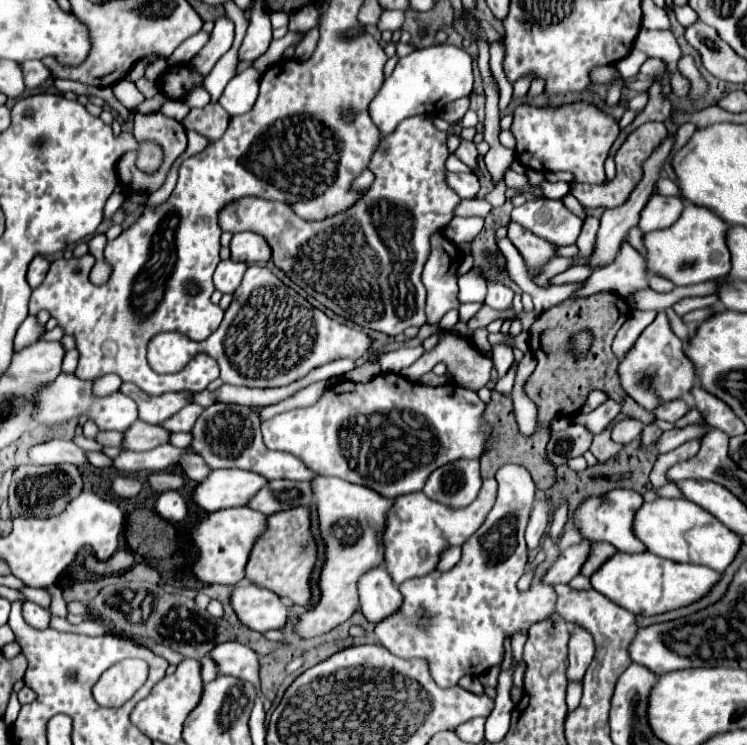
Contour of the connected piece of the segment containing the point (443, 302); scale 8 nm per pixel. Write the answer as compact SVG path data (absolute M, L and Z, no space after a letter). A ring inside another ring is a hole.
M443 234L431 236L431 250L423 266L423 286L427 288L427 322L437 324L445 312L459 308L457 280L463 252Z

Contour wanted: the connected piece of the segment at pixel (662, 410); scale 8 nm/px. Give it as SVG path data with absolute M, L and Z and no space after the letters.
M671 400L671 402L661 404L659 408L655 408L653 414L655 414L655 418L659 418L659 420L677 422L687 410L689 410L689 406L687 406L683 400Z

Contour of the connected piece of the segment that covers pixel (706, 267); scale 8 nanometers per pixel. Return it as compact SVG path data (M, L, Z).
M685 204L681 218L665 230L645 234L647 272L669 278L675 286L691 286L707 280L727 276L731 270L731 256L727 250L729 224L719 220L711 210L695 204Z

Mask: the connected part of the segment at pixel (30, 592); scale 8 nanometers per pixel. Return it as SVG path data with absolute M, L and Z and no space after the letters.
M25 587L21 588L19 591L25 596L26 600L37 603L45 609L49 609L51 596L49 596L49 593L45 592L45 590Z

